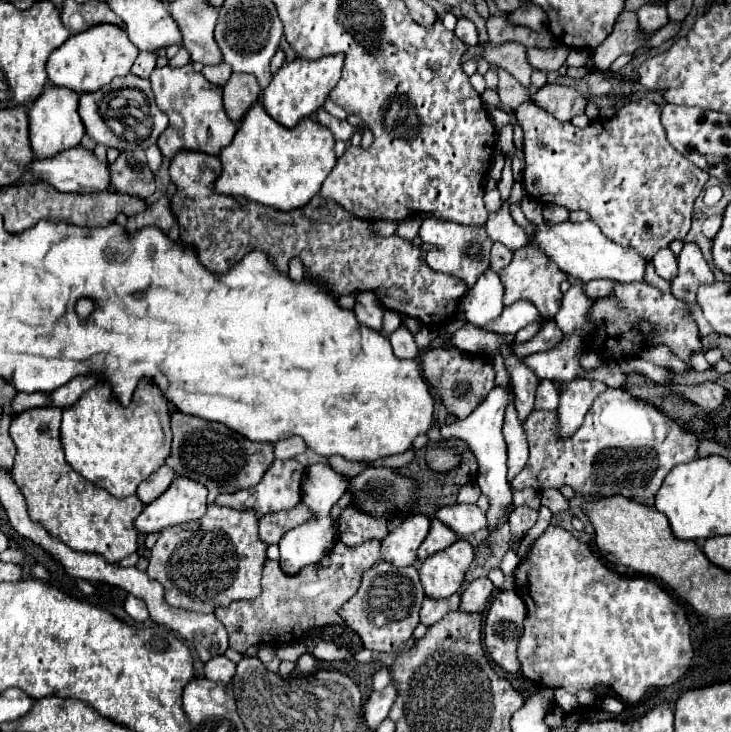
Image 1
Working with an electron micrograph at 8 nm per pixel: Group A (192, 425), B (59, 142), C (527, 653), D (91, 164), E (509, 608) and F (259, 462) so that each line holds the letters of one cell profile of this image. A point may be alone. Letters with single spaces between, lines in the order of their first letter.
A F
B
C
D
E

